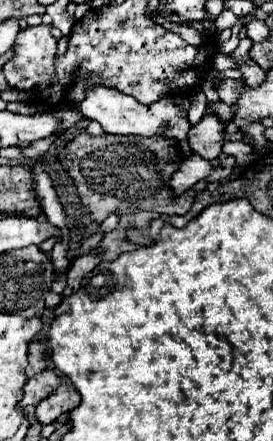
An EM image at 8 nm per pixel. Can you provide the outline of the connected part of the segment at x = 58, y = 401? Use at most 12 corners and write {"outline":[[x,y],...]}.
{"outline":[[61,384],[37,404],[41,424],[53,424],[81,402],[71,384]]}

